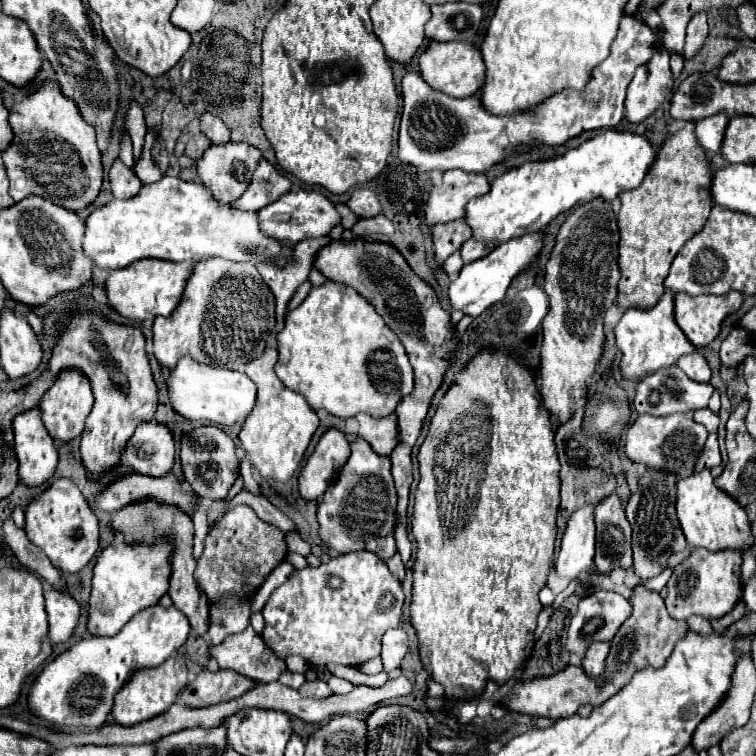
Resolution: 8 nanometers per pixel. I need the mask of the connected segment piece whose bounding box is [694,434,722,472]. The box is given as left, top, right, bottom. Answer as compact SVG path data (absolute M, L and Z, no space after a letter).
M710 434L704 444L704 450L700 452L700 458L696 460L694 472L700 472L702 468L720 466L720 462L722 462L722 458L720 458L720 450L718 450L718 438L716 438L716 434Z

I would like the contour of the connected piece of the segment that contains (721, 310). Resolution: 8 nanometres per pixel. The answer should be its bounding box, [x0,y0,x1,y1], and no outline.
[676,291,742,348]

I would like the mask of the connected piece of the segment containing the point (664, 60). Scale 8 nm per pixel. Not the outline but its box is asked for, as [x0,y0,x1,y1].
[626,48,672,124]

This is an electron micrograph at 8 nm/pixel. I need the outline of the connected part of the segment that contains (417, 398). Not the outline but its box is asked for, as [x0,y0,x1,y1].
[314,242,458,564]

